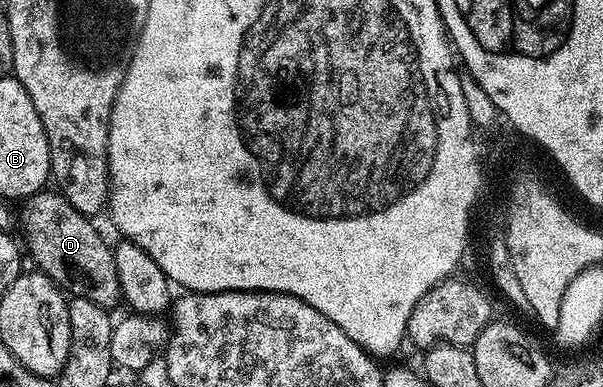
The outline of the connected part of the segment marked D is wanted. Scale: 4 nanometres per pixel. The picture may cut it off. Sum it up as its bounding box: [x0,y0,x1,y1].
[18,191,121,310]

